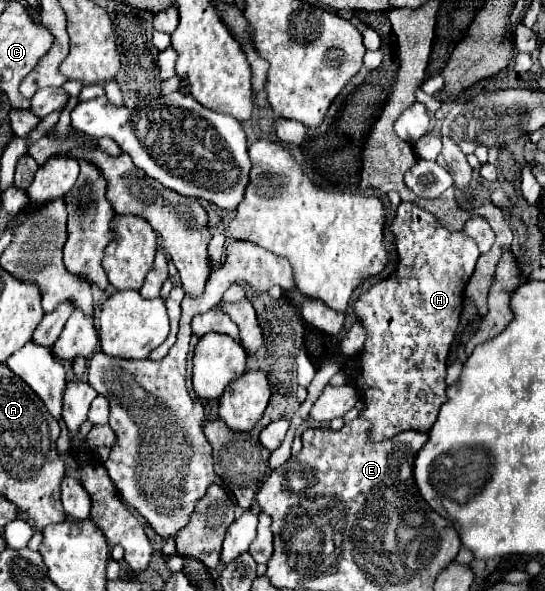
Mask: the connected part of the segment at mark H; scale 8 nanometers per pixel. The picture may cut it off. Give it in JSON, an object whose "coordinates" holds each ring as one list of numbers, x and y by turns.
{"coordinates":[[401,203,397,207,389,229,397,251,397,267,389,277,373,283,353,303,357,323,363,325,367,333,361,349,359,377,353,381,353,385,359,395,359,417,365,417,371,423,371,441,385,441,401,431,427,433,433,427,439,407,445,401,447,355,459,325,463,293,481,255,475,241,465,237,463,231,443,229,431,213,413,203]]}

